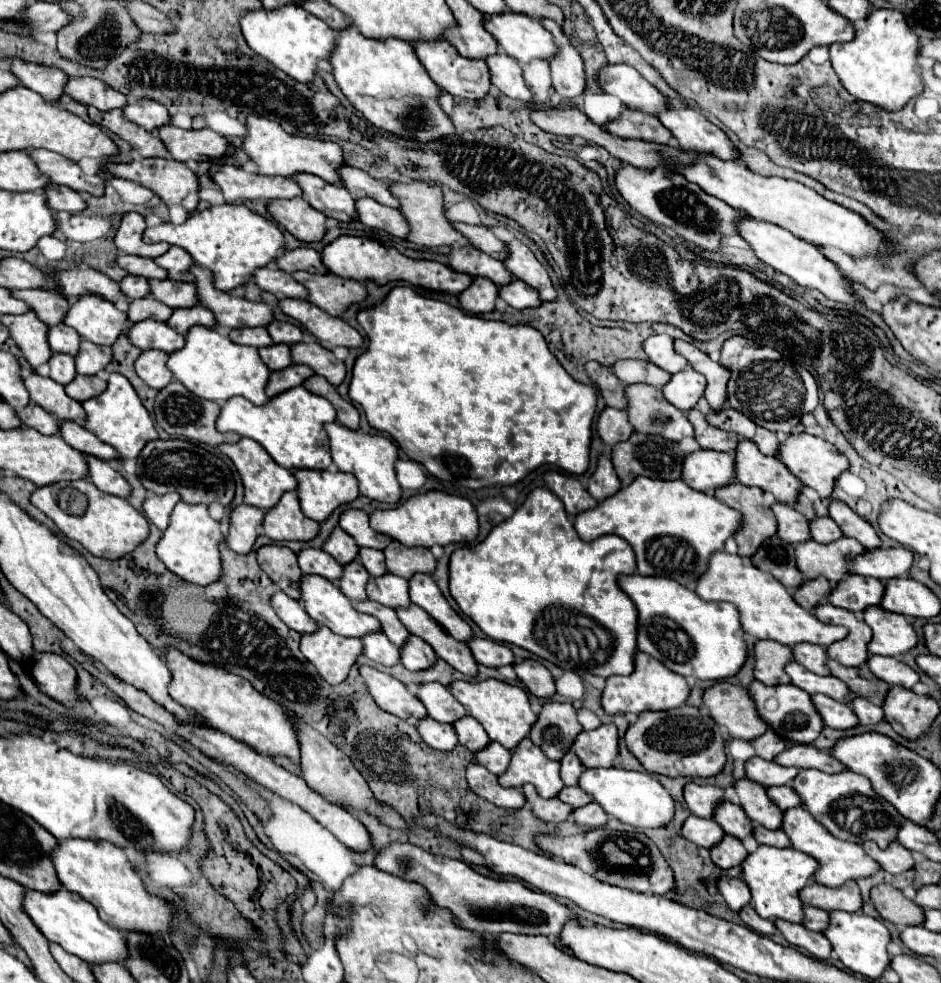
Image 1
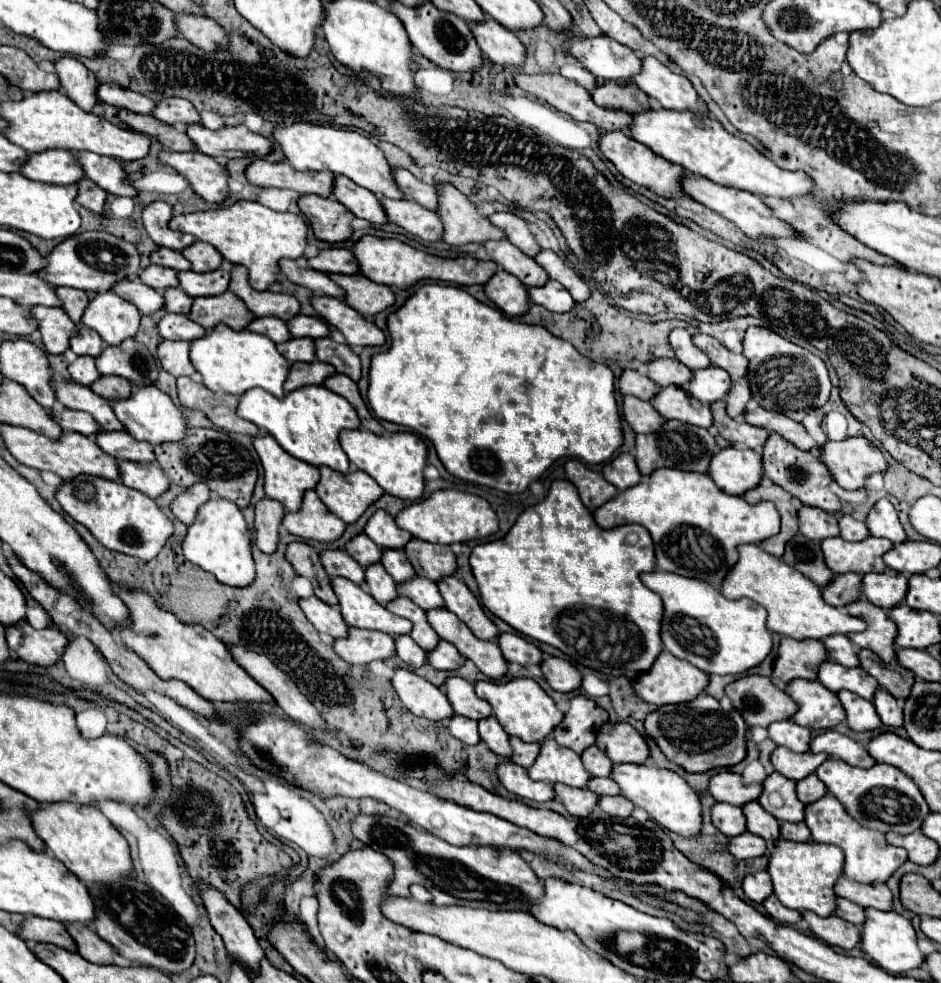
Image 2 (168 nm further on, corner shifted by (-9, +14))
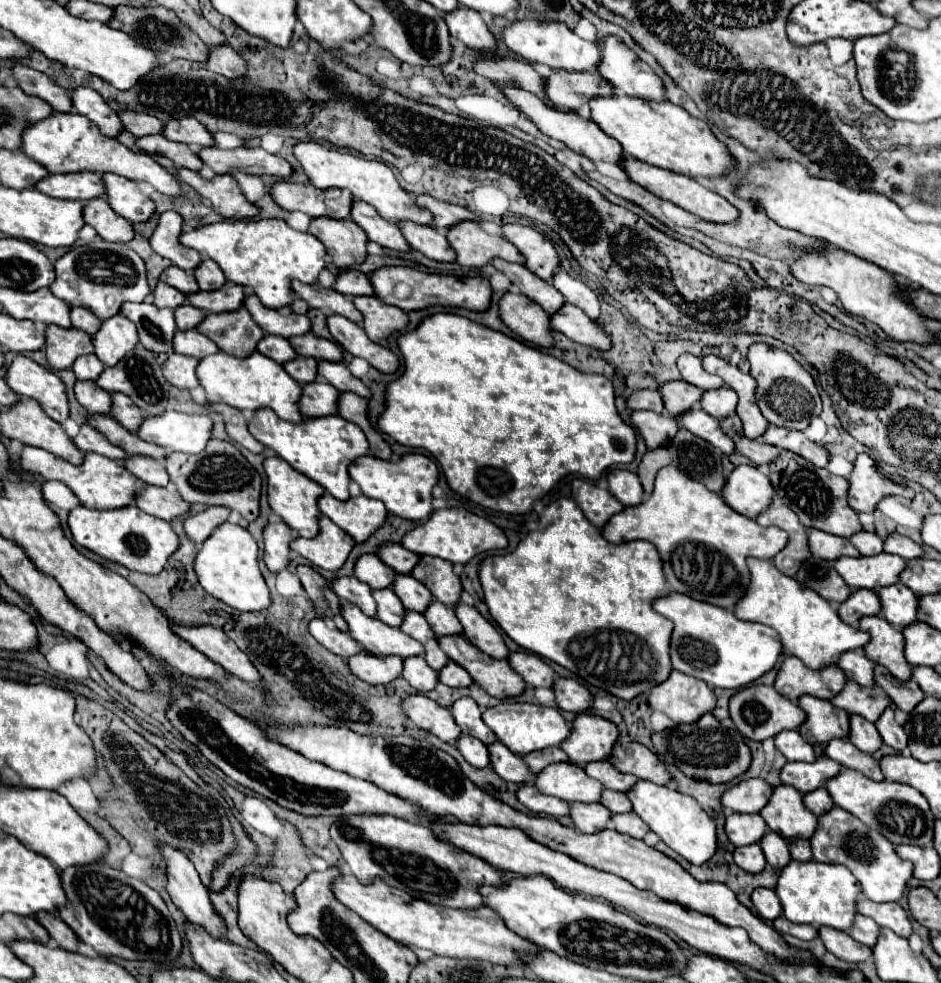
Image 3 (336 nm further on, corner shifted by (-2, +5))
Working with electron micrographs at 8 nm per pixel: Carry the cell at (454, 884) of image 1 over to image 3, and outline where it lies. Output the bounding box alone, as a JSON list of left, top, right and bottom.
[331,815,505,909]

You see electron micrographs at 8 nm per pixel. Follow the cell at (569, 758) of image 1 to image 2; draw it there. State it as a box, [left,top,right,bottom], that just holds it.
[582,746,614,776]

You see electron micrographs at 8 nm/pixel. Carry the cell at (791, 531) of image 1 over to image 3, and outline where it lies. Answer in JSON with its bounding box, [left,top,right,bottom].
[807,529,859,561]

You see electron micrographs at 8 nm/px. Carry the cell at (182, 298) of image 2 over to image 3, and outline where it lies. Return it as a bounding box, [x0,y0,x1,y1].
[175,303,205,331]

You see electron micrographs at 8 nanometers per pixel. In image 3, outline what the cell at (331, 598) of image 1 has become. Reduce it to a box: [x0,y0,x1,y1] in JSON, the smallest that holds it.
[341,603,423,655]

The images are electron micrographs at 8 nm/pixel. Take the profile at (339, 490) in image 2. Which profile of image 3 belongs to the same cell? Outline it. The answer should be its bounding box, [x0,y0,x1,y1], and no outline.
[319,493,387,543]

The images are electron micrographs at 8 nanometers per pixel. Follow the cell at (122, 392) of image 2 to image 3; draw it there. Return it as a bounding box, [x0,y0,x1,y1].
[111,393,143,433]

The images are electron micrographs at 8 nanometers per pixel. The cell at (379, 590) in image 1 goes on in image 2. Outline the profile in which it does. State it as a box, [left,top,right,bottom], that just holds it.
[398,576,444,610]

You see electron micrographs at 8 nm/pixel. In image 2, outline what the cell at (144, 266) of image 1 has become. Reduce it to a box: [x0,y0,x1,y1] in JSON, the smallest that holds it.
[150,248,190,272]

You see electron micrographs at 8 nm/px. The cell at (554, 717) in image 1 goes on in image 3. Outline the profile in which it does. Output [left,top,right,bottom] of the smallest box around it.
[559,713,617,765]

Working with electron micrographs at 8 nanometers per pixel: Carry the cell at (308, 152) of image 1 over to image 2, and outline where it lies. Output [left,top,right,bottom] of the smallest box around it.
[274,122,406,198]

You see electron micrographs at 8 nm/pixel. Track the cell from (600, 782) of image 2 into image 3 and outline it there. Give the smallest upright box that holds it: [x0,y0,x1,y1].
[601,789,631,813]

